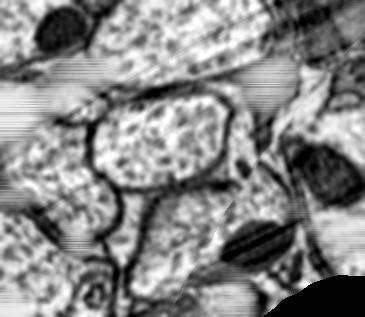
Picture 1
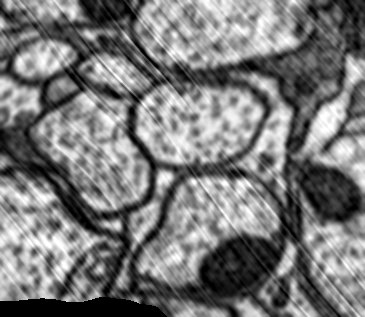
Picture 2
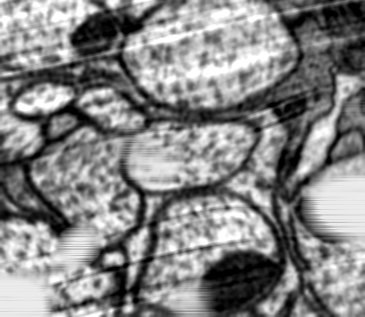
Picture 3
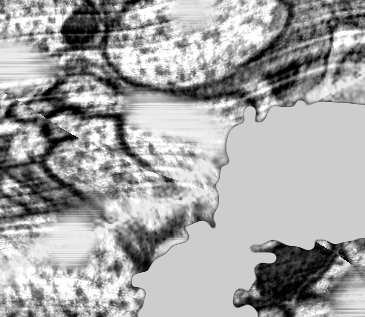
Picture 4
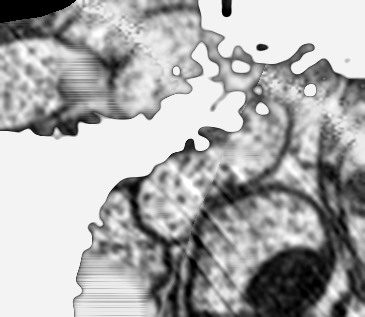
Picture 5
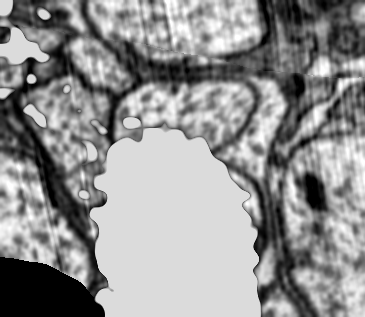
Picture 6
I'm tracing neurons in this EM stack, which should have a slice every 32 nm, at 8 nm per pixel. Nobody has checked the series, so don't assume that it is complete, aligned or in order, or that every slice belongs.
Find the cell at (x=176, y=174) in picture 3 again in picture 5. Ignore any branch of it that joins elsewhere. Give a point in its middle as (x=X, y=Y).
(x=181, y=198)

